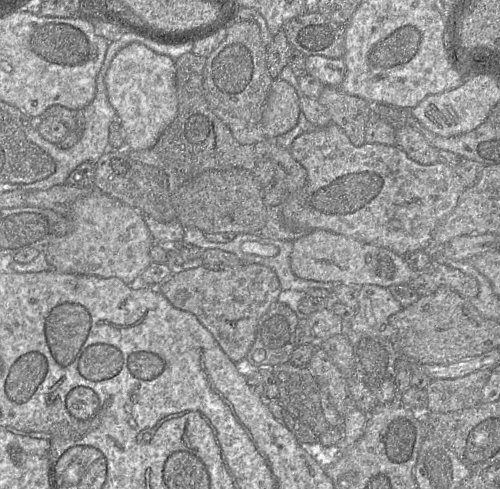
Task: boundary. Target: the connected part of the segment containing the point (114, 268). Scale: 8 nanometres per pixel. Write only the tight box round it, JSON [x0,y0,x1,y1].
[44,189,154,286]

